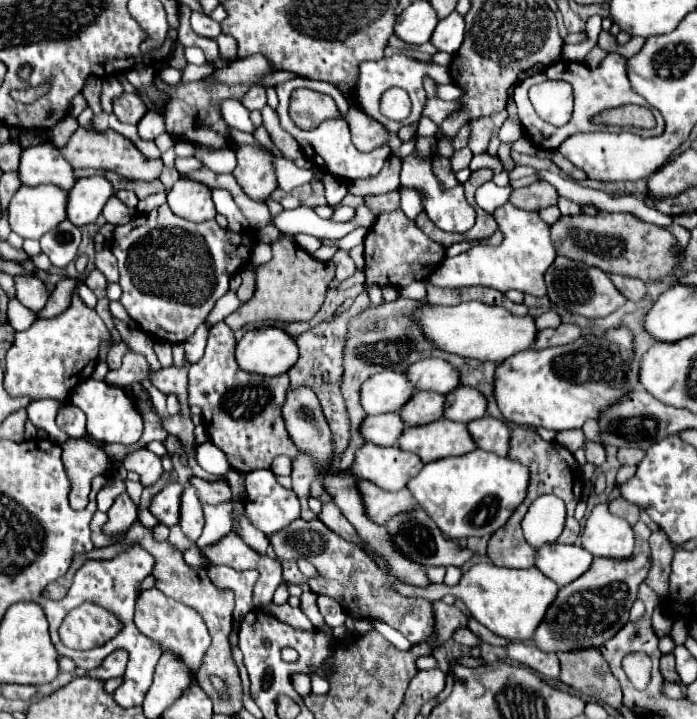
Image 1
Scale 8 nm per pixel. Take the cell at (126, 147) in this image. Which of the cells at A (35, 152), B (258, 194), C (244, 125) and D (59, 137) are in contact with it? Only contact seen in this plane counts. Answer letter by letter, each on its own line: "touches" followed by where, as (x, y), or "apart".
A: touches (65, 159)
B: apart
C: apart
D: touches (69, 138)

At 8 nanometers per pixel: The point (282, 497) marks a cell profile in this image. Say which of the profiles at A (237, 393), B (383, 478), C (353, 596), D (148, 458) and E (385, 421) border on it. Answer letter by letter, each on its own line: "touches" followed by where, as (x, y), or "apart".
A: touches (257, 469)
B: apart
C: touches (283, 528)
D: apart
E: apart

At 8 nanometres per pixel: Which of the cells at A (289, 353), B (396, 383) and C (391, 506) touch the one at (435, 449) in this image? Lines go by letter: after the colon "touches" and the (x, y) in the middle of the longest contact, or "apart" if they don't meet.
A: apart
B: apart
C: apart

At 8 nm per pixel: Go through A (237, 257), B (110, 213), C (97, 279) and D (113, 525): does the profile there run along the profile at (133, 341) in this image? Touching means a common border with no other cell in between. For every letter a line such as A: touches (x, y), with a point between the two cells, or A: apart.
A: touches (147, 333)
B: apart
C: apart
D: apart

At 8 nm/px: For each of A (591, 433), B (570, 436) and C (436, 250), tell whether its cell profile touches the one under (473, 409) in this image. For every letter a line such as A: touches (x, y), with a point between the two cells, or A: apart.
A: apart
B: apart
C: apart

